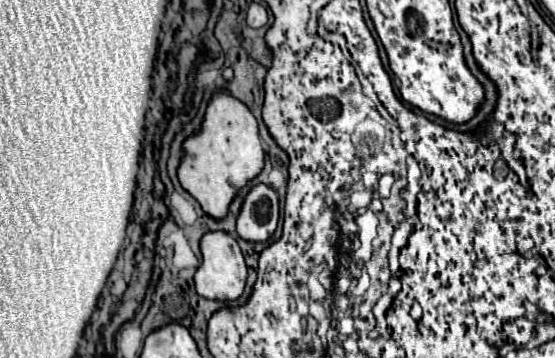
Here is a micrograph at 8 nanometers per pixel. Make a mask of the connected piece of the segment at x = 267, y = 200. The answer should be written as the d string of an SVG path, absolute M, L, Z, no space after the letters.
M256 185L244 199L236 231L244 241L264 243L278 227L278 195L268 185Z

